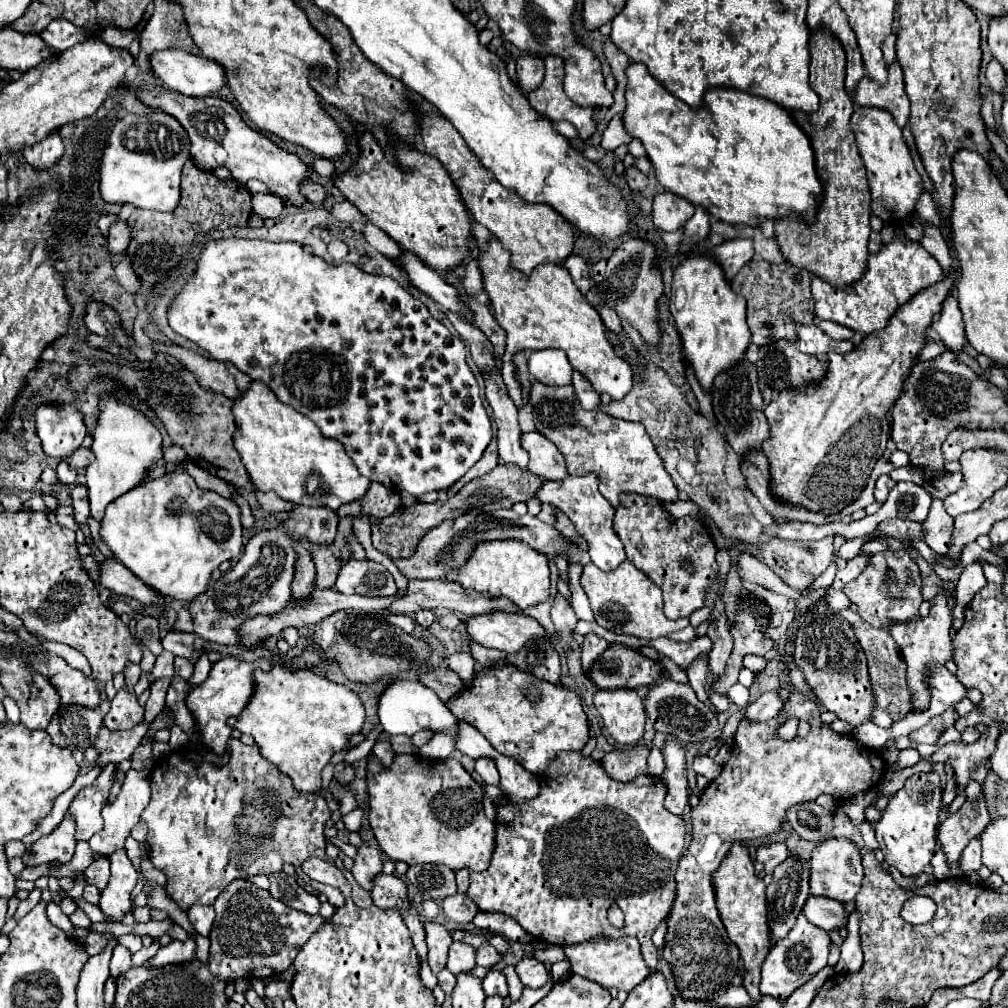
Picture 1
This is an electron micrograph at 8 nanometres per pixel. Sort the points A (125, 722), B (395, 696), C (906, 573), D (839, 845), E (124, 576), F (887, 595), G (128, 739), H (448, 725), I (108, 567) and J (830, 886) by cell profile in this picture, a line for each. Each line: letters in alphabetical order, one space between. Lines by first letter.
A
B H
C F
D J
E I
G

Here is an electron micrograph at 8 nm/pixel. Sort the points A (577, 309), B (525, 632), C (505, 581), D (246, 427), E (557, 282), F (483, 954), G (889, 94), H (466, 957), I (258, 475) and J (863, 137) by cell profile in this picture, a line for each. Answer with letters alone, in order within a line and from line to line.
A E
B
C
D I
F
G
H
J

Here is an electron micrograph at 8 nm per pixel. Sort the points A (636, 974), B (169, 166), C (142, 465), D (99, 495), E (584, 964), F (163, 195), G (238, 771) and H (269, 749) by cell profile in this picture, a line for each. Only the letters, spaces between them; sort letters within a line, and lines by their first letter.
A E
B F
C D
G
H

